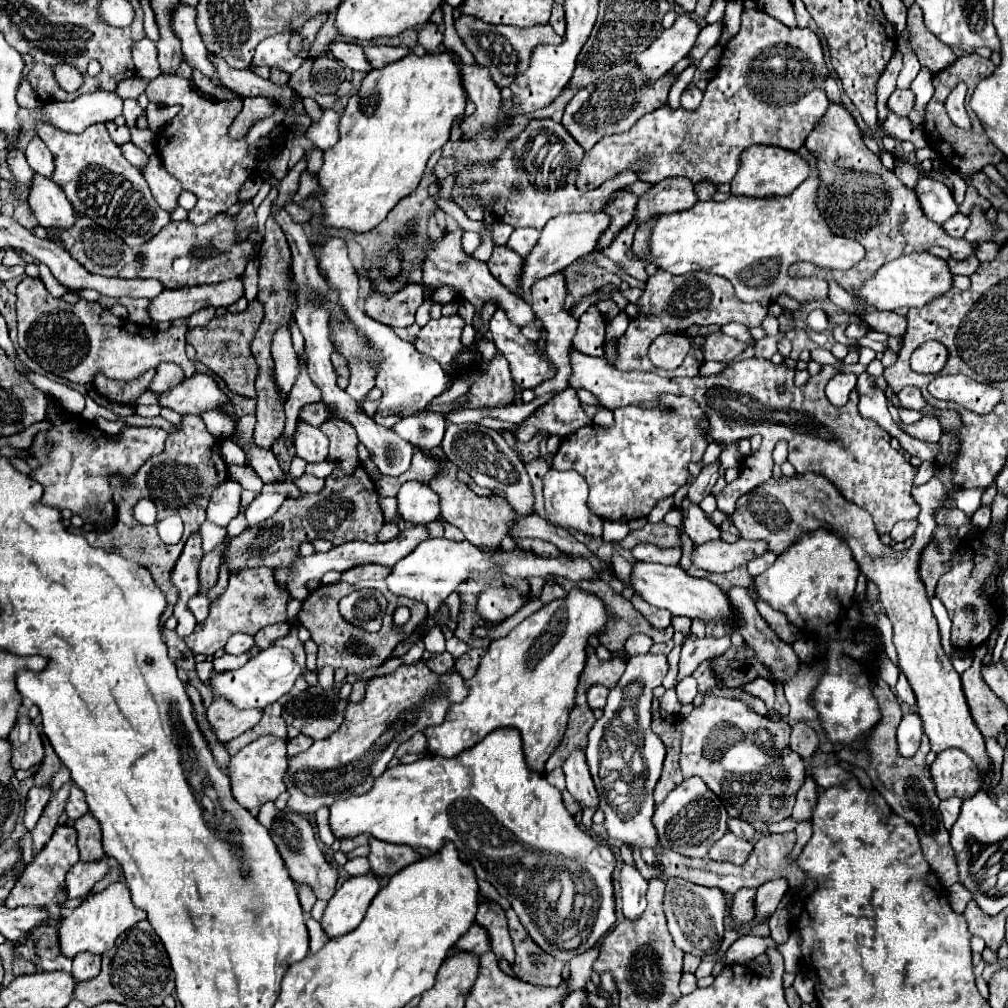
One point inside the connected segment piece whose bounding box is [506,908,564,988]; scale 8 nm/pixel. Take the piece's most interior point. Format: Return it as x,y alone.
533,965

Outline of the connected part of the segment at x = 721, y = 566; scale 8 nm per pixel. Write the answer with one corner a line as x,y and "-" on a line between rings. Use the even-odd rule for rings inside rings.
712,540
702,546
696,546
692,552
692,564
700,570
706,570
710,574
730,572
736,566
742,566
750,562
752,558
764,554
768,548
764,542
752,542
752,540
736,540
734,544

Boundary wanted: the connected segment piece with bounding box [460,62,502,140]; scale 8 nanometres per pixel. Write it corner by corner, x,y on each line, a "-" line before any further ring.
460,62
460,68
462,68
462,86
466,86
468,98
476,104
476,112
462,122
464,140
468,140
484,124
492,126
498,120
502,96
494,80
490,80
490,72
486,72
486,68
482,68
480,64
466,66
464,62

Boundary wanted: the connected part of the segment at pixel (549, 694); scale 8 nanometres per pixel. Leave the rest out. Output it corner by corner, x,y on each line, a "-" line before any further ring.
574,588
568,598
546,604
508,636
492,640
478,672
466,682
470,684
470,696
450,706
442,726
426,728
428,752
454,758
478,744
488,732
516,728
522,738
528,768
542,774
546,760
558,748
566,732
578,676
586,664
588,636
600,634
606,622
608,616
602,600

